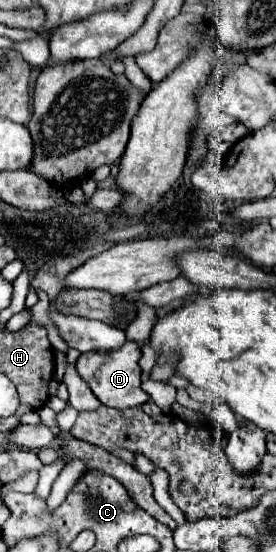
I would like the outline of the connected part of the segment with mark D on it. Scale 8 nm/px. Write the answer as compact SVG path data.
M126 341L124 347L120 347L118 351L82 353L76 361L76 371L90 385L92 393L102 401L102 405L114 409L130 409L150 401L148 393L144 393L140 387L140 367L138 367L140 355L142 355L140 347L132 341Z

